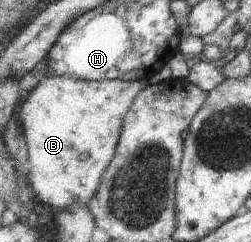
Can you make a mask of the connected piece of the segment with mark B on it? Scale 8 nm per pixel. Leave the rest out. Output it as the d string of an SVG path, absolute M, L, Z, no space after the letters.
M48 73L27 93L21 93L16 120L19 136L27 145L31 161L28 180L39 200L58 209L70 207L71 204L77 203L77 200L89 206L92 196L100 189L103 173L112 161L113 154L116 154L126 112L130 111L136 96L143 88L147 88L146 81L86 81L72 76Z

